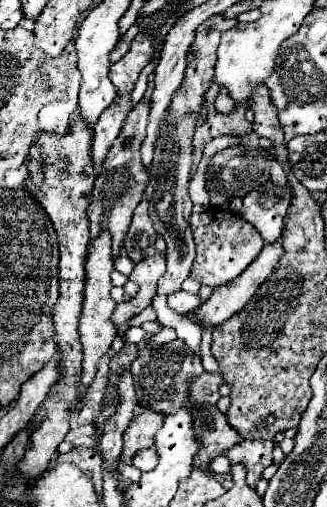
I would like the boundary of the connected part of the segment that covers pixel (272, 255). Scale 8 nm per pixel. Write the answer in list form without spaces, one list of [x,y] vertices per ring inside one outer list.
[[[278,238],[278,240],[272,242],[272,244],[264,244],[264,248],[262,248],[262,252],[258,254],[258,258],[250,264],[250,268],[248,268],[246,272],[242,272],[242,276],[238,276],[238,280],[232,280],[230,284],[218,286],[218,288],[212,292],[210,300],[204,302],[200,308],[194,310],[194,312],[200,316],[200,320],[202,320],[202,328],[214,328],[214,326],[222,324],[224,320],[228,320],[228,316],[236,314],[240,308],[246,306],[246,302],[254,296],[254,292],[258,290],[258,286],[260,286],[262,282],[266,282],[266,276],[270,276],[270,274],[274,272],[274,268],[278,266],[280,258],[284,256],[284,246],[282,246],[282,242],[284,242],[284,238]]]

